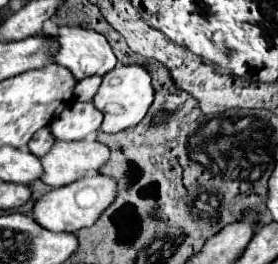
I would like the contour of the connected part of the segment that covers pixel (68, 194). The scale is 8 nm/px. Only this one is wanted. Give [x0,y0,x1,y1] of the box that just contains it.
[32,173,118,233]

